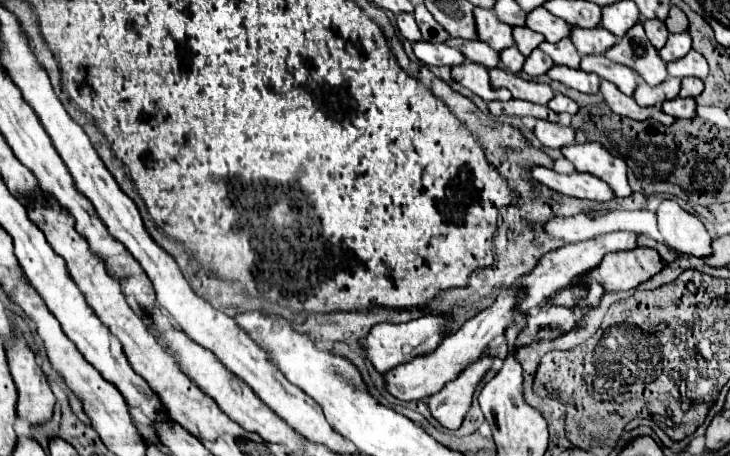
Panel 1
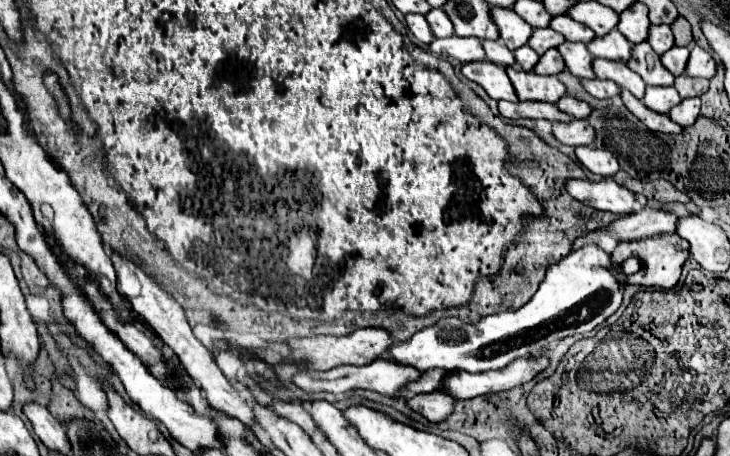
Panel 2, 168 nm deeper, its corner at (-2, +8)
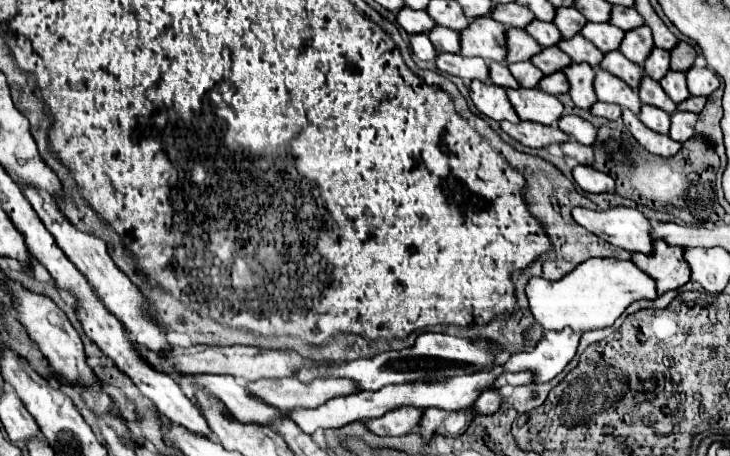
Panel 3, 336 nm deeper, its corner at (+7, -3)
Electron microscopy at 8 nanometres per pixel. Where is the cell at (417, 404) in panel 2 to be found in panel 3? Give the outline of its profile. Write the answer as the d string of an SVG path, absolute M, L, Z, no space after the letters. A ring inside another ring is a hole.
M399 407L397 411L389 411L383 417L369 421L367 427L377 435L407 435L419 427L421 417L423 417L421 409Z

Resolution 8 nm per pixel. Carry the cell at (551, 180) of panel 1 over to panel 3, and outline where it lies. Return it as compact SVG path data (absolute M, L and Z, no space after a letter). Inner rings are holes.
M623 205L595 211L587 207L573 207L571 215L587 231L599 235L619 249L625 249L629 253L641 251L645 255L653 251L653 239L649 237L651 225L637 209Z

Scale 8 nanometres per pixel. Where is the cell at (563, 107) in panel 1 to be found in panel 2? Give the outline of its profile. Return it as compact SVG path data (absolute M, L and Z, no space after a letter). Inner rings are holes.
M564 96L562 100L558 100L558 108L560 108L562 112L566 112L566 114L578 118L578 120L588 118L590 112L592 112L592 108L590 108L586 102L576 100L576 98L572 98L572 96Z

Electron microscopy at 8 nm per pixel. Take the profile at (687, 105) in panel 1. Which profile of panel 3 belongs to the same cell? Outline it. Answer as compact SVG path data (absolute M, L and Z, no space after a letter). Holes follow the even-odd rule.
M675 111L675 113L671 115L669 135L671 135L675 141L679 141L679 143L691 139L691 137L695 135L695 129L693 129L693 127L695 127L695 121L697 121L697 115L695 115L695 113Z

